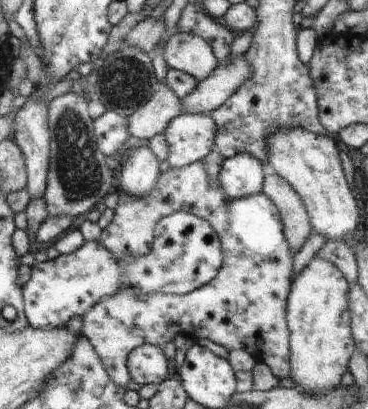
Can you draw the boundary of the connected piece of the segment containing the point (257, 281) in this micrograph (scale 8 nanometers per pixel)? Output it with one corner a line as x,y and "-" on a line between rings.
217,151
200,161
181,169
170,169
161,175
159,187
148,197
131,199
120,195
113,220
103,229
102,243
118,260
129,256
141,257
150,253
157,224
173,212
185,212
204,219
216,233
223,259
214,279
188,294
143,293
134,288
123,288
118,294
102,299
83,316
80,335
85,336
99,354
106,372
115,383
126,389
133,378
129,373
129,356
134,349
145,344
163,349
176,335
188,335
192,340
208,339
227,350
246,351
254,361
260,361
277,379
289,377
288,329
285,321
286,299
291,285
292,256
289,255
276,207
261,193
236,200
228,200
219,187
219,170
224,159

